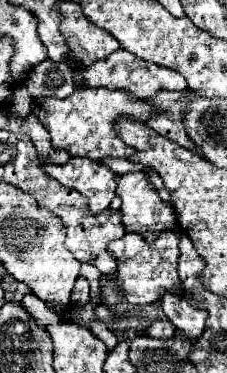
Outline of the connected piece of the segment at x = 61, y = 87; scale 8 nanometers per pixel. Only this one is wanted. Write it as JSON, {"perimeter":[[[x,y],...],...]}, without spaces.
{"perimeter":[[[47,58],[29,72],[25,86],[33,98],[39,96],[67,98],[69,94],[75,92],[73,70],[67,66],[67,62],[51,62]]]}

